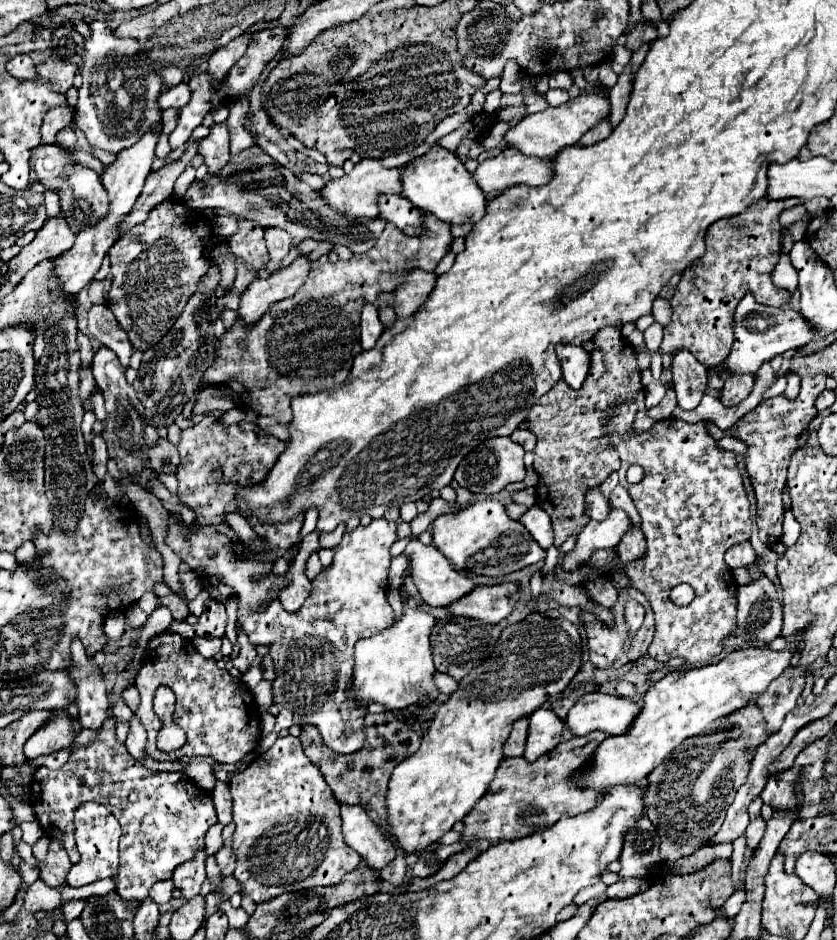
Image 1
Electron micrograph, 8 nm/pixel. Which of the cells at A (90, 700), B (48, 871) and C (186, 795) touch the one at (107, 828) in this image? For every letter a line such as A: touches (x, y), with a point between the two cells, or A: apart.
A: apart
B: touches (67, 873)
C: touches (115, 819)

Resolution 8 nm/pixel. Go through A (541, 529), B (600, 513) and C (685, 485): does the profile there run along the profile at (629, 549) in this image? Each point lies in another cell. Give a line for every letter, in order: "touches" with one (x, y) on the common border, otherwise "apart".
A: apart
B: apart
C: touches (645, 550)

